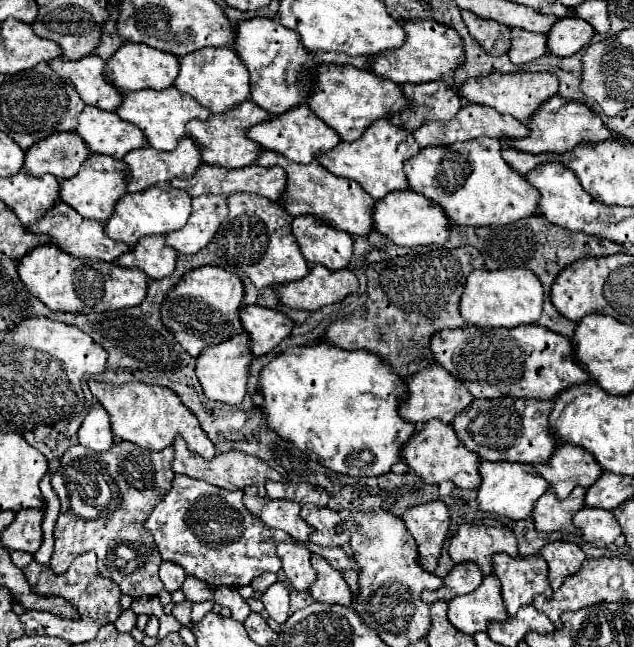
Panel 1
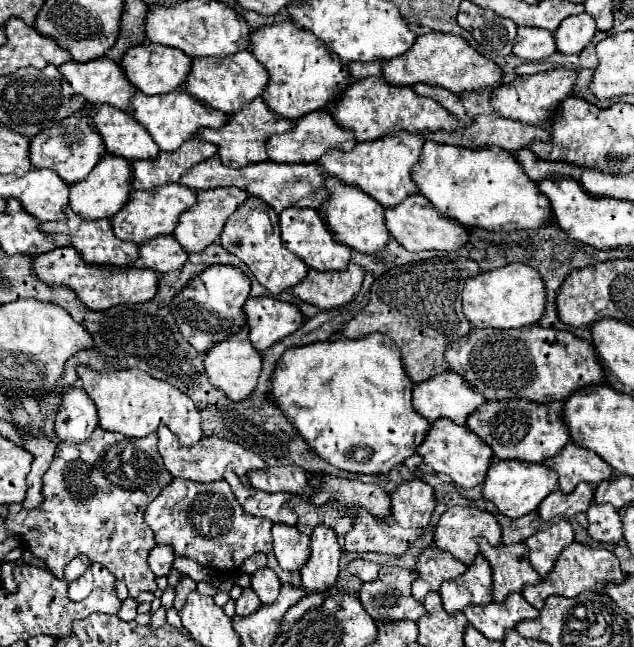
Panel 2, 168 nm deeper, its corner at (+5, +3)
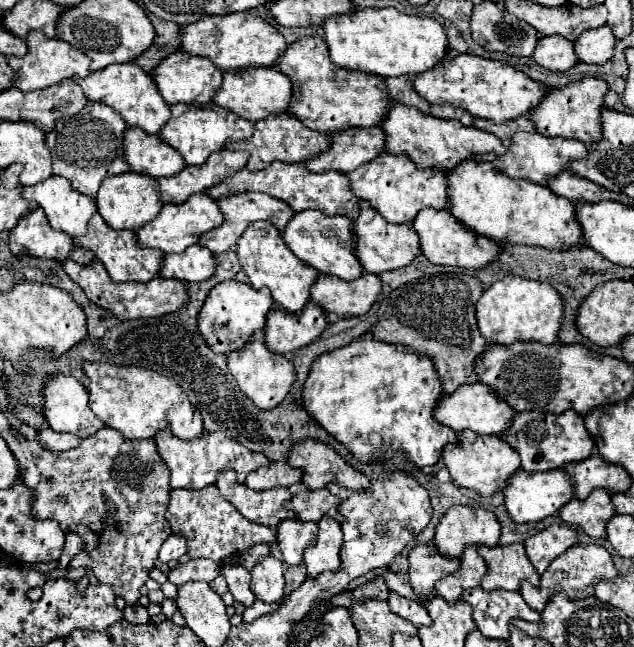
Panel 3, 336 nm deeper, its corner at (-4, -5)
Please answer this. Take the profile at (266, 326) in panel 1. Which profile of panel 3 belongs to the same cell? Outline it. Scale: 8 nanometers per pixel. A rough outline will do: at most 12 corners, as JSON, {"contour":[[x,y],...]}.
{"contour":[[310,302],[300,314],[272,308],[266,346],[288,354],[314,342],[328,326]]}

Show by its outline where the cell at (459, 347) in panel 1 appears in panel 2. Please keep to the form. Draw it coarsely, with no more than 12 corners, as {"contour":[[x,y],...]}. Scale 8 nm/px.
{"contour":[[473,328],[445,350],[485,400],[567,400],[605,378],[567,330]]}

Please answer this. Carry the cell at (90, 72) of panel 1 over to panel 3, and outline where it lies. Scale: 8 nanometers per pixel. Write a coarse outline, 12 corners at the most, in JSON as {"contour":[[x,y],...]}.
{"contour":[[138,64],[76,78],[88,100],[158,134],[170,106]]}

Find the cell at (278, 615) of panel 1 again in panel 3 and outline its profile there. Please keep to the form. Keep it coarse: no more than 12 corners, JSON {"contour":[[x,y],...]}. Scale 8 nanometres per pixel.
{"contour":[[264,556],[250,570],[258,600],[284,594],[284,564]]}

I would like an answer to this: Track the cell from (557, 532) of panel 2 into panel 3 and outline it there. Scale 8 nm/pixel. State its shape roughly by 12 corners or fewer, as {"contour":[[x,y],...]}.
{"contour":[[552,524],[524,546],[532,566],[548,564],[578,542],[570,526]]}

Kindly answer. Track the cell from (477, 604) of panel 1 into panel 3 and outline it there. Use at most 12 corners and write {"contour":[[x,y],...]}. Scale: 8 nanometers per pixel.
{"contour":[[468,544],[460,568],[436,582],[450,604],[462,592],[480,586],[486,572],[476,546]]}

